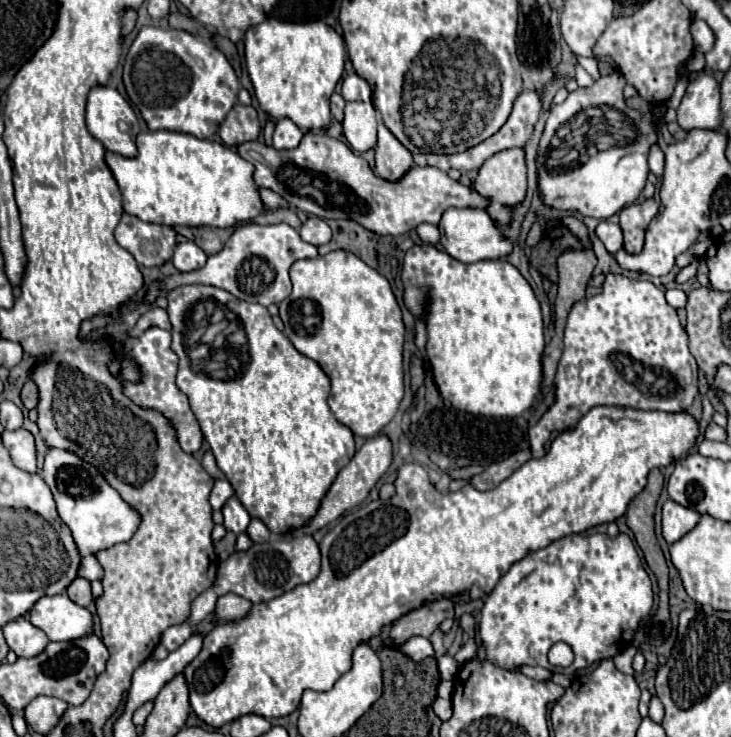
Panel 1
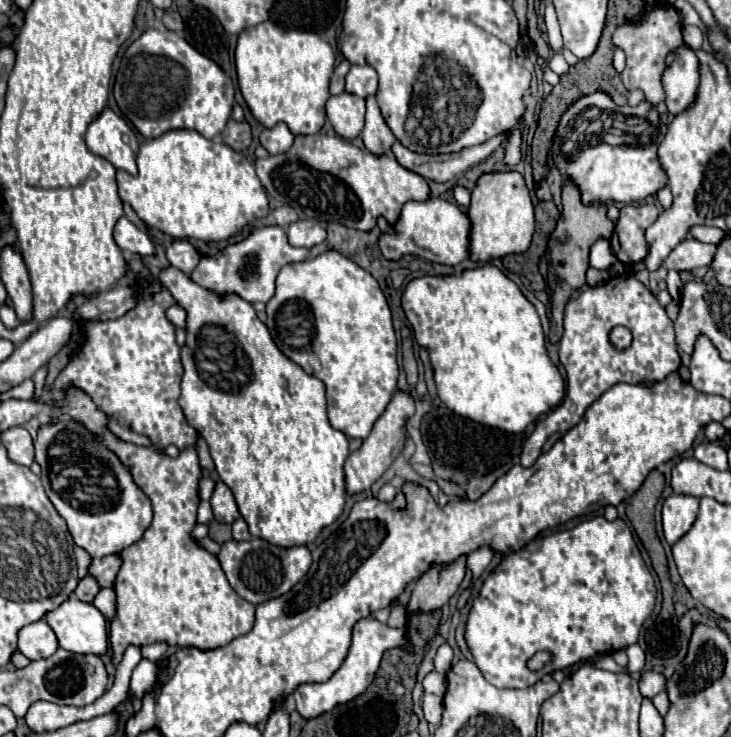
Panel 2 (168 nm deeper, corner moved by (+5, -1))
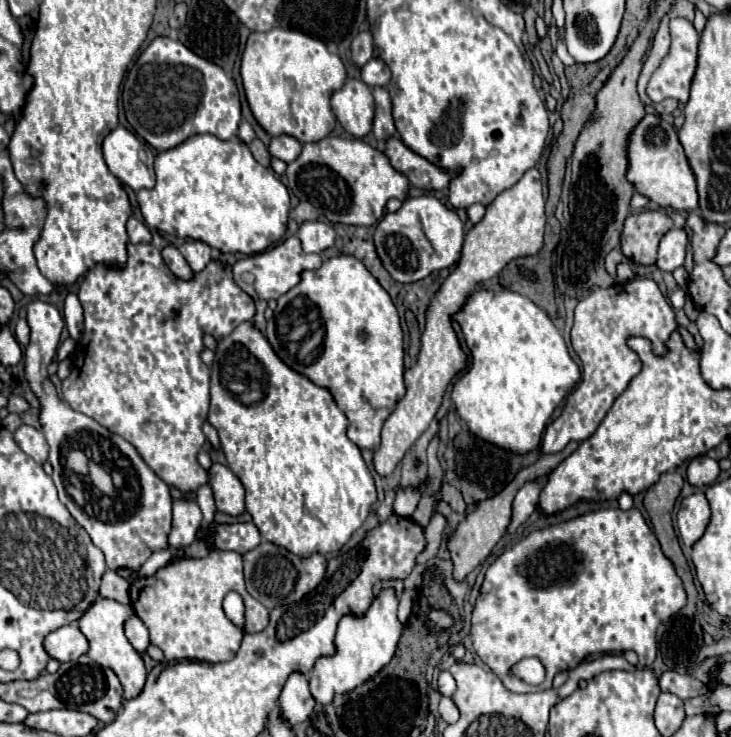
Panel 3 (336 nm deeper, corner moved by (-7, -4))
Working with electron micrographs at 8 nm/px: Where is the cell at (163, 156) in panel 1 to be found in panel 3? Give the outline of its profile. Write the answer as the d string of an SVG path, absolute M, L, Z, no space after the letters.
M194 135L174 149L162 151L154 161L156 187L138 191L140 211L148 223L168 235L178 235L184 239L200 239L222 253L262 253L270 245L282 239L288 227L290 195L286 185L272 173L272 169L262 167L252 157L246 143L238 139L220 141L214 135Z

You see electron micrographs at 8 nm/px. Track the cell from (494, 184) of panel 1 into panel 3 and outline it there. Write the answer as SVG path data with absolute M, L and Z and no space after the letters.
M534 167L534 169L528 169L516 185L502 191L486 207L484 219L468 231L456 269L444 279L440 289L430 299L430 305L426 311L426 329L422 333L422 347L418 351L418 359L410 369L404 371L406 395L400 399L400 403L396 405L396 409L384 423L382 445L374 451L374 469L380 475L384 477L390 475L394 467L398 465L398 461L404 457L404 453L412 447L412 443L428 429L430 421L440 409L448 383L468 363L466 353L462 351L456 331L452 327L452 315L464 307L466 299L474 293L474 287L480 281L486 281L498 275L504 269L504 265L512 259L538 253L538 249L542 247L544 223L546 223L544 195L540 185L540 173Z

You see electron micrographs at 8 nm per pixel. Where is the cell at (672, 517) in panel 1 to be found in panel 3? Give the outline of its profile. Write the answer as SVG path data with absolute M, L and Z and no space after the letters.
M702 491L682 499L678 511L678 529L686 547L692 547L710 523L710 507Z

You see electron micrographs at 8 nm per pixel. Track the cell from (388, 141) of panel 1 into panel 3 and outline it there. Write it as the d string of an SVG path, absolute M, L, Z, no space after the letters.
M374 87L372 89L374 99L376 99L376 117L374 117L374 135L378 141L388 139L388 135L396 133L394 119L392 119L392 105L390 105L390 95L384 87Z

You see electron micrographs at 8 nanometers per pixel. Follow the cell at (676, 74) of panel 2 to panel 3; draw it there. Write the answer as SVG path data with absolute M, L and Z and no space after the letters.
M674 17L674 19L670 19L670 39L672 39L670 51L662 59L660 67L654 71L654 75L648 83L648 97L654 103L668 99L668 97L674 97L680 103L686 103L688 95L690 95L690 83L692 83L692 75L696 71L696 57L698 57L698 31L694 29L694 25L688 19Z

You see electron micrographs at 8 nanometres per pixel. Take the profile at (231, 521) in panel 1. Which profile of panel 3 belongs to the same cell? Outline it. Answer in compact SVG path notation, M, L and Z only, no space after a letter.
M212 463L208 469L208 485L214 491L216 507L228 515L244 513L244 487L240 479L222 463Z

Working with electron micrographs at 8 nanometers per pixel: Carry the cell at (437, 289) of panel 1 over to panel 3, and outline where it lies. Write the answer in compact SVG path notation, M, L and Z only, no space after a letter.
M476 291L454 315L460 323L472 365L452 389L456 413L482 441L524 455L534 451L554 409L580 381L580 367L550 321L532 299L512 291Z

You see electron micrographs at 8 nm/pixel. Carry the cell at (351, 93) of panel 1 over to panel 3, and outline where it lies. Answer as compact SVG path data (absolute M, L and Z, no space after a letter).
M372 57L364 67L362 67L362 81L368 83L370 87L386 87L390 79L390 69L380 57Z

